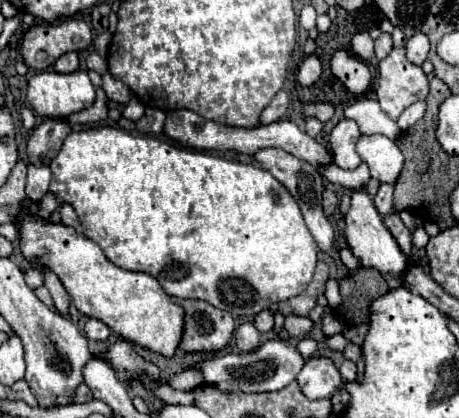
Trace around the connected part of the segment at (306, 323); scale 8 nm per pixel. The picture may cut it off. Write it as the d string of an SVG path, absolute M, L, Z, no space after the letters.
M286 316L284 328L288 330L290 336L302 338L312 328L312 320L308 316Z

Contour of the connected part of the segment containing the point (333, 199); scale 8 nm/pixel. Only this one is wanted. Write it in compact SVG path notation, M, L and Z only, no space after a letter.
M324 190L324 194L322 194L322 208L324 208L326 216L330 216L336 210L336 206L338 206L338 196L334 192L330 192L330 190Z

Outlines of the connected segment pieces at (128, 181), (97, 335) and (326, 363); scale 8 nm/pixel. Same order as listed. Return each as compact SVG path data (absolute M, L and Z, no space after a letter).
M102 126L102 128L90 128L72 132L60 150L60 154L50 164L52 170L52 182L50 192L58 198L58 204L70 204L82 224L82 232L86 238L100 244L106 258L114 262L116 266L124 270L138 270L154 276L158 282L162 282L162 288L176 298L196 298L206 300L214 304L220 310L226 310L234 316L256 316L262 310L268 310L270 304L276 304L280 300L288 300L292 296L298 296L306 290L306 286L312 280L312 272L318 262L318 246L314 244L314 238L310 230L304 224L302 212L296 204L296 200L290 196L290 192L268 172L262 170L257 164L244 164L227 160L211 153L197 150L185 150L176 148L159 137L126 132L122 128L114 126Z
M94 318L86 322L84 332L86 332L86 336L88 336L90 340L108 340L108 336L110 336L110 328L108 328L104 322L94 320Z
M312 356L306 360L296 380L306 398L320 400L320 398L330 398L334 394L334 390L342 382L342 376L330 358Z

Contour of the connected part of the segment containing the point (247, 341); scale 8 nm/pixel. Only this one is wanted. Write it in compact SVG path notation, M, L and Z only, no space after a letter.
M244 322L236 328L234 332L234 338L236 338L236 346L242 350L242 352L252 352L254 348L260 346L260 332L254 328L252 322Z

